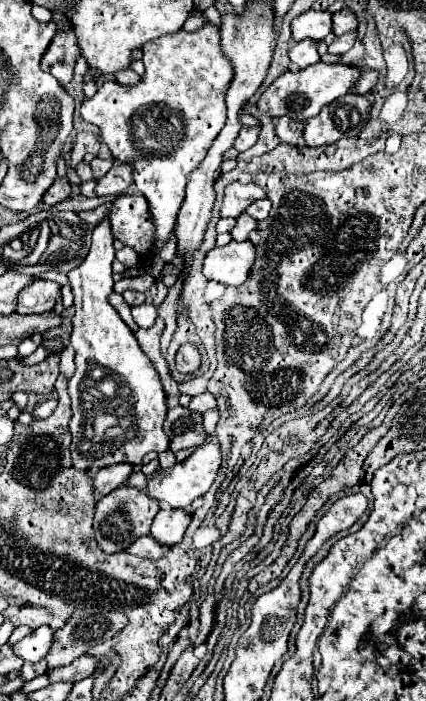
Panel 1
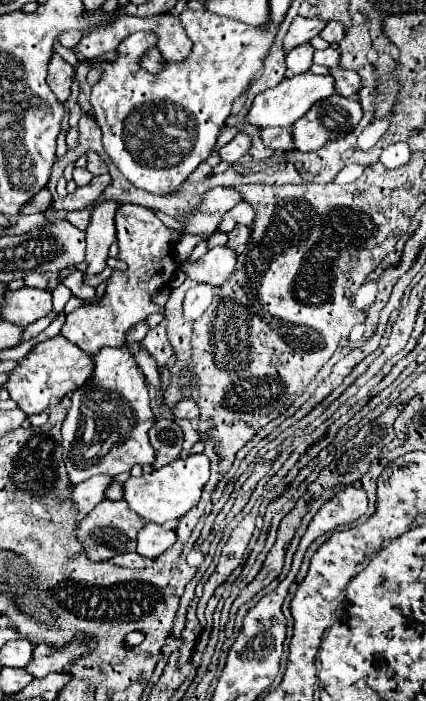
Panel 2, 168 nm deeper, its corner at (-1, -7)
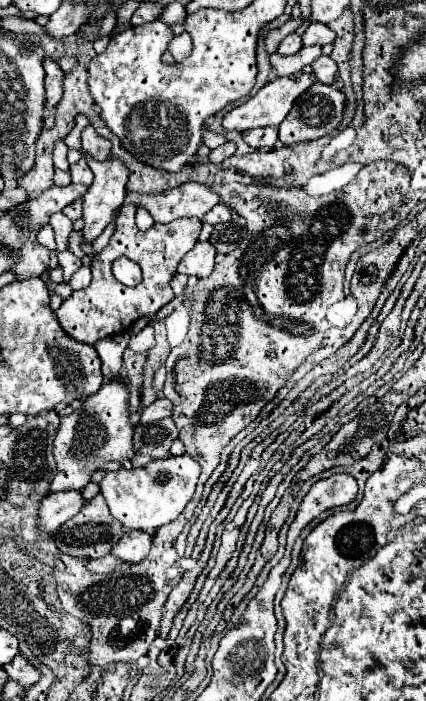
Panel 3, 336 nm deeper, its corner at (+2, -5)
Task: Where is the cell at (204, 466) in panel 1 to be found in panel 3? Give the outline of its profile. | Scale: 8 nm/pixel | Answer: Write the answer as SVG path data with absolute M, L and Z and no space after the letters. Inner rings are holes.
M180 455L152 461L142 469L120 469L116 473L106 473L100 481L100 493L104 495L112 517L116 517L124 529L142 529L152 535L162 525L178 519L186 503L192 499L198 477L200 463L194 457Z

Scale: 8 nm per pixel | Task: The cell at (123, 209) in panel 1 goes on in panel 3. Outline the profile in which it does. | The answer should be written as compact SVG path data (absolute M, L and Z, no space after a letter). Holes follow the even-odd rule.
M124 205L120 213L116 215L116 233L110 237L110 243L102 253L96 255L92 261L92 283L82 289L74 291L56 311L58 323L64 329L64 333L78 341L94 345L100 339L120 335L134 321L138 321L144 315L154 315L158 309L162 309L168 301L174 299L174 293L170 289L170 279L176 273L176 265L198 243L198 235L202 229L202 223L198 219L178 219L168 225L154 223L148 231L140 231L134 223L136 205ZM118 257L128 257L142 269L142 283L136 287L126 287L112 275L112 263Z

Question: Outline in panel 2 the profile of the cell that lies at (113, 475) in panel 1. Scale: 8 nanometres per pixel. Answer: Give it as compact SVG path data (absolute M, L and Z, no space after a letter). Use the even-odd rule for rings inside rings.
M97 475L95 479L75 485L71 491L71 499L73 499L77 513L79 515L91 513L93 507L105 499L105 489L109 483L111 483L109 475Z

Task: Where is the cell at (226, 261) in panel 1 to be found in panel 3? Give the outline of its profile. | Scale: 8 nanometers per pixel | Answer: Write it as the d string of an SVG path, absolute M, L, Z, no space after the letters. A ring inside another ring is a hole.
M196 243L182 261L178 263L178 273L194 275L198 279L208 277L216 267L216 249L210 243Z

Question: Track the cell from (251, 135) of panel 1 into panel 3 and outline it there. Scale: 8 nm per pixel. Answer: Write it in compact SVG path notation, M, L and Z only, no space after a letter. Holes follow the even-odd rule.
M228 141L228 143L220 145L220 147L216 147L216 149L210 153L210 157L208 157L208 159L210 159L212 163L222 163L224 159L232 157L232 155L234 155L234 151L236 151L236 143Z

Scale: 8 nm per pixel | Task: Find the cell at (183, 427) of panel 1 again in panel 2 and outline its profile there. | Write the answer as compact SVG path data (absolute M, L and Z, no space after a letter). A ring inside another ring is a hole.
M159 419L159 421L155 421L155 425L149 431L149 441L155 449L153 469L159 469L165 463L179 459L181 445L183 445L183 431L175 421Z

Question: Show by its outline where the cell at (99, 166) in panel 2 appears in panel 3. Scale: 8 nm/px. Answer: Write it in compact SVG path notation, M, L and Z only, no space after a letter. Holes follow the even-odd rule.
M90 125L82 131L82 151L90 157L94 157L96 161L106 161L108 153L110 153L110 143L100 137Z

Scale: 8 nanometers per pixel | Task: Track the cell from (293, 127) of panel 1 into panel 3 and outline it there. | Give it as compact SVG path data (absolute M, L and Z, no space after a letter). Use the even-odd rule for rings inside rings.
M274 127L250 129L244 133L244 141L254 149L274 149L278 143L278 133Z

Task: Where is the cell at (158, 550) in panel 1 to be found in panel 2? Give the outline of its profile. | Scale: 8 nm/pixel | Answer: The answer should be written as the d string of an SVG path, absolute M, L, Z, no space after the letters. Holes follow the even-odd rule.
M123 553L123 555L115 555L111 559L115 565L119 567L129 567L129 569L141 569L147 565L147 561L141 557L141 555L135 555L135 553Z

